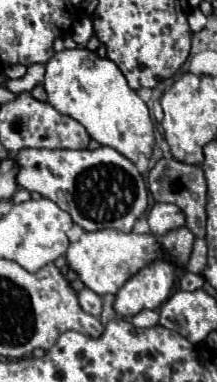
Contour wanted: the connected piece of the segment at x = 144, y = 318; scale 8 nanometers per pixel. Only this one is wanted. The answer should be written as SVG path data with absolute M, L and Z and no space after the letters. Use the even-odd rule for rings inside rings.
M139 311L137 315L129 317L129 321L135 325L135 327L155 327L159 323L159 313L157 311Z

